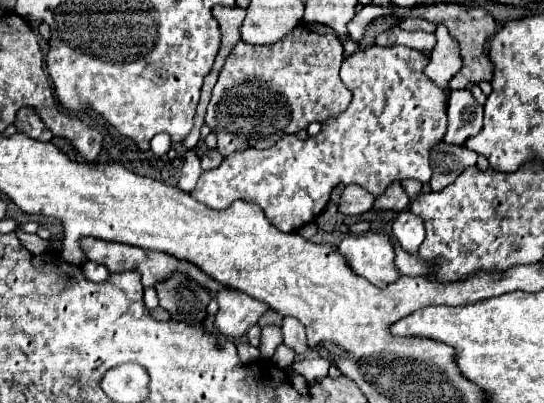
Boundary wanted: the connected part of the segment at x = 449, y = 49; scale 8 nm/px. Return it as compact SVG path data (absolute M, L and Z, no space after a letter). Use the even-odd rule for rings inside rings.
M436 26L436 46L432 48L428 56L428 64L424 68L424 74L440 86L446 94L450 94L448 80L462 68L460 60L460 48L458 42L448 34L444 26Z

